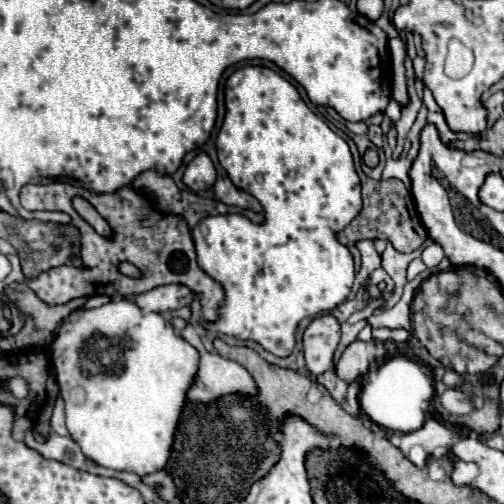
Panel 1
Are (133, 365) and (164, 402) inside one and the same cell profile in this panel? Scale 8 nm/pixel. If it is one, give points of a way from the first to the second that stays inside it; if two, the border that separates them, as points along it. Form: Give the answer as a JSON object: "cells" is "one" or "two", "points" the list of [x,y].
{"cells":"one","points":[[151,384]]}

